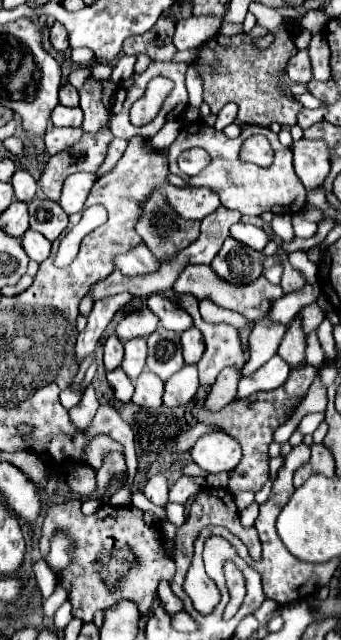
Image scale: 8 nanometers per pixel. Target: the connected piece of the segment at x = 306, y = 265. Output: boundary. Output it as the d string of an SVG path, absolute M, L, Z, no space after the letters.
M293 251L293 253L289 253L289 261L291 261L291 265L295 265L295 269L299 269L299 271L305 273L305 277L307 277L309 283L317 283L317 265L313 265L307 259L305 251Z

